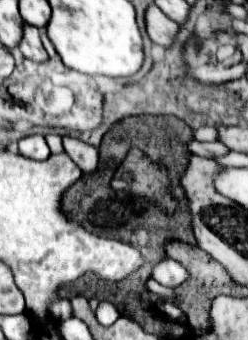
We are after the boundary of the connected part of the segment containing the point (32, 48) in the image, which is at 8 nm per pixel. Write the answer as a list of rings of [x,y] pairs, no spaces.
[[[24,23],[24,33],[22,33],[22,41],[20,41],[18,49],[22,51],[24,57],[28,57],[32,61],[42,63],[42,61],[48,59],[48,53],[42,47],[42,41],[40,41],[40,35],[38,35],[38,27],[32,27],[28,23]]]

